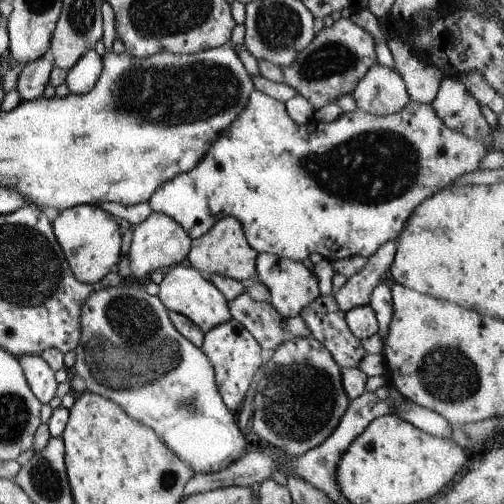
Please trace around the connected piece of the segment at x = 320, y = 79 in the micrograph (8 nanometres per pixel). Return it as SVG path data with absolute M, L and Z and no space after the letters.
M336 16L328 20L321 31L315 32L313 40L295 56L289 66L280 70L283 74L282 83L293 88L316 111L335 101L341 94L350 94L353 86L375 64L373 38L350 19L344 20Z

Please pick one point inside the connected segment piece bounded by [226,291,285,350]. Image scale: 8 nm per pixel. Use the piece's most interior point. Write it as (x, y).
(262, 321)

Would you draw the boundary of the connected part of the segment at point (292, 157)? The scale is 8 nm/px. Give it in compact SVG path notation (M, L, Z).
M254 89L248 96L247 106L245 106L243 112L211 144L209 150L205 152L205 156L188 172L177 174L174 178L159 186L149 197L148 204L153 212L175 219L175 222L191 239L205 234L221 217L232 216L239 221L247 244L257 254L267 253L304 263L307 263L309 254L313 253L320 254L322 258L329 259L331 262L340 258L349 258L349 256L363 256L363 258L368 259L379 246L398 238L406 218L423 199L429 198L434 192L438 192L444 187L451 186L463 174L478 169L479 162L492 148L493 132L500 129L501 127L490 128L486 138L467 138L461 132L447 128L437 118L431 104L412 101L407 102L399 112L386 116L371 115L356 109L351 110L351 112L341 112L335 120L328 123L317 122L311 117L306 124L297 125L287 116L283 103Z

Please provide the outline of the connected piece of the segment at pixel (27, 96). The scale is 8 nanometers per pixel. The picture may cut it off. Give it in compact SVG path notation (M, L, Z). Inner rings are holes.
M48 56L37 58L27 63L17 76L15 90L19 94L20 102L29 102L35 98L41 98L51 70L54 67Z

